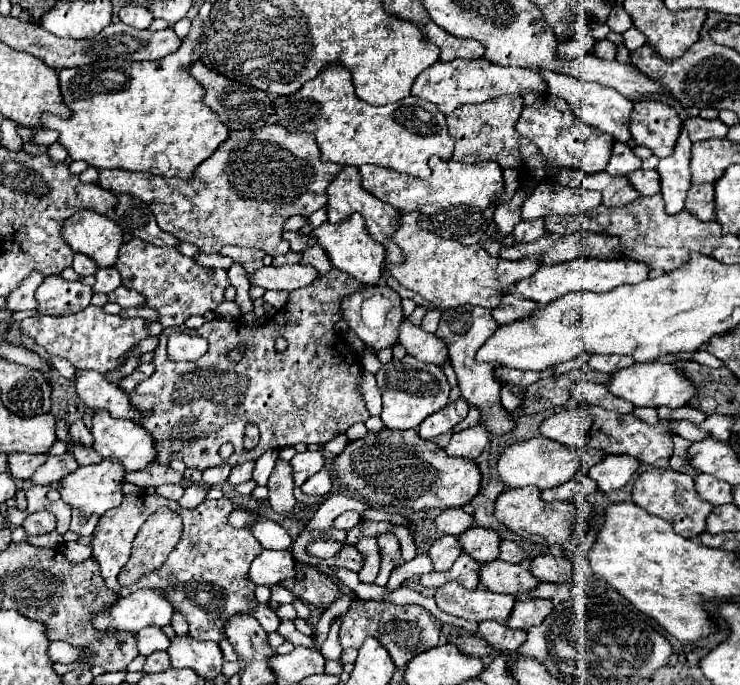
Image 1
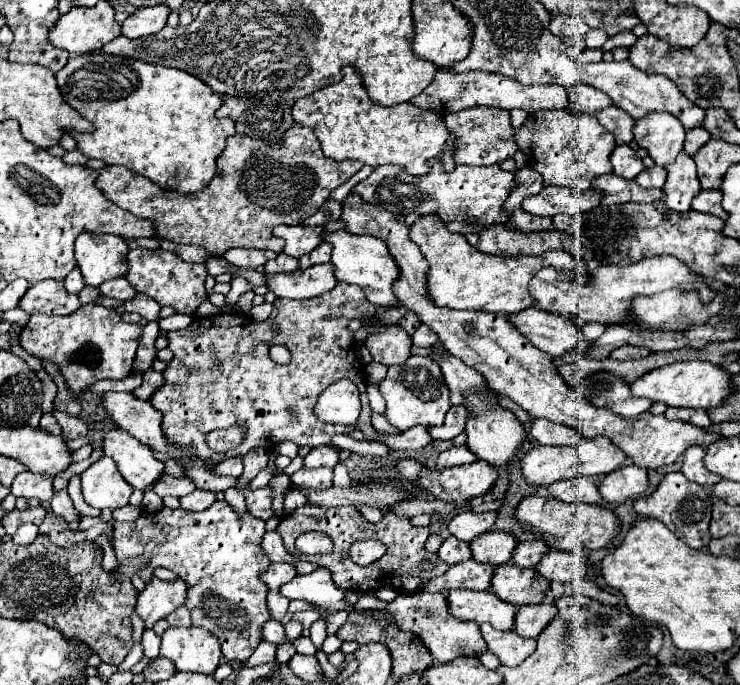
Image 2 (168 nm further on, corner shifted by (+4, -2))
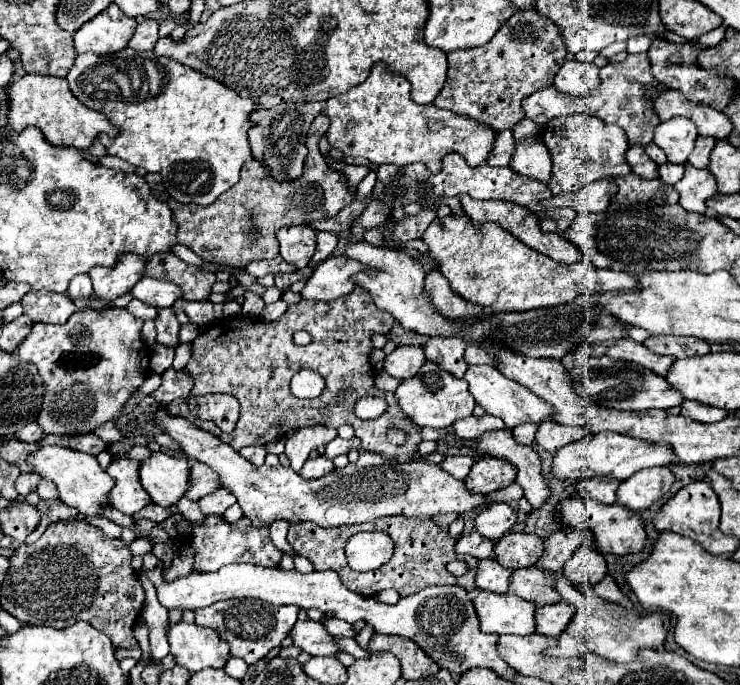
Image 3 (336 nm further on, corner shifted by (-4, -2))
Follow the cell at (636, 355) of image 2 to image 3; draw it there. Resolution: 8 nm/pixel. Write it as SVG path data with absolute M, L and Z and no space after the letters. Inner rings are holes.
M652 336L646 340L646 346L656 354L668 354L674 358L688 358L688 356L702 356L708 354L712 348L708 342L690 336Z

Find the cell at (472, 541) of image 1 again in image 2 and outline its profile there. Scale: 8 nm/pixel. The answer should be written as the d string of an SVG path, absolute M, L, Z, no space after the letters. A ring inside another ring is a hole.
M486 532L470 542L472 558L490 566L500 566L508 562L514 546L516 540L506 532Z

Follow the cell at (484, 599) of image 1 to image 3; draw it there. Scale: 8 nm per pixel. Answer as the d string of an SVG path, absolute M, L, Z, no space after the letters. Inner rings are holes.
M482 590L478 592L474 606L484 632L516 636L528 636L536 632L534 602L526 602L514 594L494 594Z

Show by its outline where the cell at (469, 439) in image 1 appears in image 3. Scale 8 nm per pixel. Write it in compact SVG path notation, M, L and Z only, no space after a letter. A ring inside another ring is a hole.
M446 456L446 460L440 464L440 468L446 470L448 474L452 474L456 480L466 480L474 462L476 460L472 456Z

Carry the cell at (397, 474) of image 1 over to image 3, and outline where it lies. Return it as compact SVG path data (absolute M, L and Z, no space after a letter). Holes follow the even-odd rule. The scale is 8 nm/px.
M482 456L466 478L466 488L476 494L490 494L510 486L514 480L516 470L510 466L510 462L496 456Z

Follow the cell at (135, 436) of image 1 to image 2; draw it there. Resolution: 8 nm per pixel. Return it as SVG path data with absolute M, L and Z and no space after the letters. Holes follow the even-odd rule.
M106 430L102 440L102 450L106 456L114 458L122 478L138 490L148 490L164 472L164 462L154 458L152 448L138 442L124 430Z

